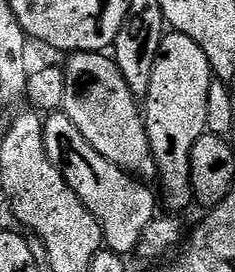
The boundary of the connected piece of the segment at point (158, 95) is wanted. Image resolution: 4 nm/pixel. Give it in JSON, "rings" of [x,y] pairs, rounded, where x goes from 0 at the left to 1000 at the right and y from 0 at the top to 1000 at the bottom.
{"rings":[[[749,114],[698,129],[617,364],[617,452],[660,585],[672,702],[689,746],[698,735],[728,761],[715,768],[745,787],[779,787],[821,750],[809,570],[821,566],[826,526],[881,485],[881,393],[902,290],[889,213],[872,213],[872,184],[855,184],[821,140]]]}

